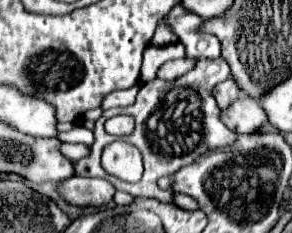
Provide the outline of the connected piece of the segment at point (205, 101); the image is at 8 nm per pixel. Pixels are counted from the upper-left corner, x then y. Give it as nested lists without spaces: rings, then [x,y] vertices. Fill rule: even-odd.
[[[222,58],[214,60],[198,60],[196,66],[186,72],[186,76],[180,76],[174,82],[166,80],[152,80],[142,84],[136,102],[128,108],[112,108],[104,110],[104,114],[96,120],[94,128],[94,144],[90,148],[90,154],[74,164],[78,176],[100,176],[106,178],[114,184],[116,190],[128,192],[132,196],[144,196],[144,198],[156,198],[160,202],[172,202],[172,190],[160,190],[158,188],[158,178],[170,176],[176,170],[180,170],[186,164],[192,164],[198,156],[202,156],[208,150],[232,144],[236,140],[236,134],[230,132],[222,122],[220,122],[220,108],[216,106],[216,100],[212,96],[214,84],[226,80],[230,76],[230,66]],[[116,114],[126,114],[136,120],[134,132],[130,136],[110,136],[104,130],[104,122]],[[114,140],[124,140],[134,144],[142,152],[144,160],[144,174],[142,180],[136,184],[128,184],[124,180],[112,178],[100,164],[100,154],[102,148]]]

